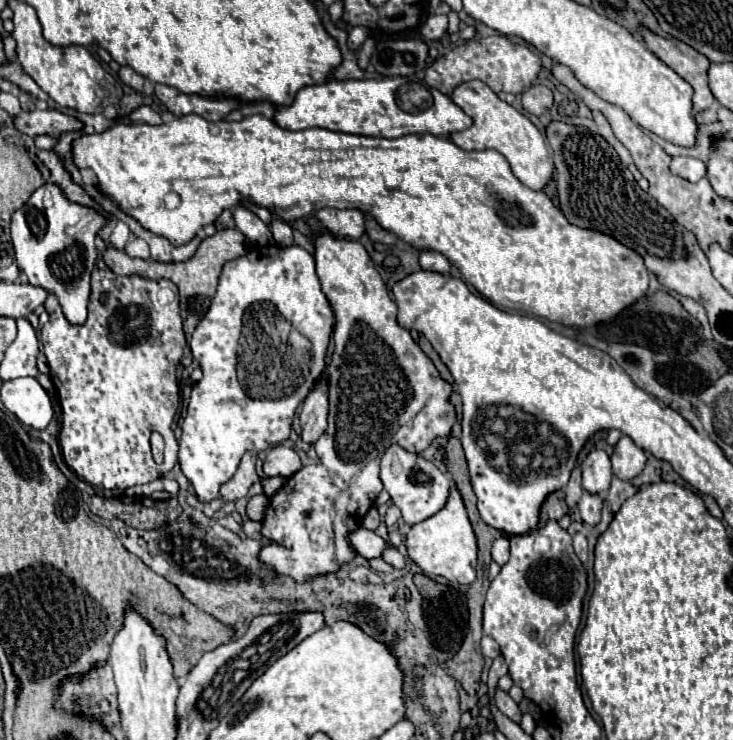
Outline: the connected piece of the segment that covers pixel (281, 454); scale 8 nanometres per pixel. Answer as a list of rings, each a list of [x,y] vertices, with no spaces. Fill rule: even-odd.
[[[276,445],[264,459],[264,473],[268,477],[292,477],[302,467],[300,457],[288,445]]]

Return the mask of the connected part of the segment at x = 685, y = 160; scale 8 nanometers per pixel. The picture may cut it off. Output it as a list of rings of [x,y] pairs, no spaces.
[[[674,157],[670,169],[674,175],[680,175],[688,181],[698,181],[706,175],[706,163],[694,157]]]

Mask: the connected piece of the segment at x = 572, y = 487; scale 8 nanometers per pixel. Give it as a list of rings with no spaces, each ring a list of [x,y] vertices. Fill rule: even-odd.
[[[574,467],[574,471],[572,471],[572,475],[570,475],[570,481],[568,481],[564,493],[566,493],[566,503],[568,503],[570,507],[574,507],[574,505],[578,503],[580,495],[582,495],[580,467]]]

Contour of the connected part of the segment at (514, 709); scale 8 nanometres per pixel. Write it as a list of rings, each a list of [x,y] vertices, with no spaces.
[[[496,691],[496,707],[506,715],[506,717],[510,717],[514,723],[520,723],[520,719],[522,719],[522,713],[520,713],[520,709],[518,709],[518,705],[508,697],[508,693],[504,693],[504,691]]]

